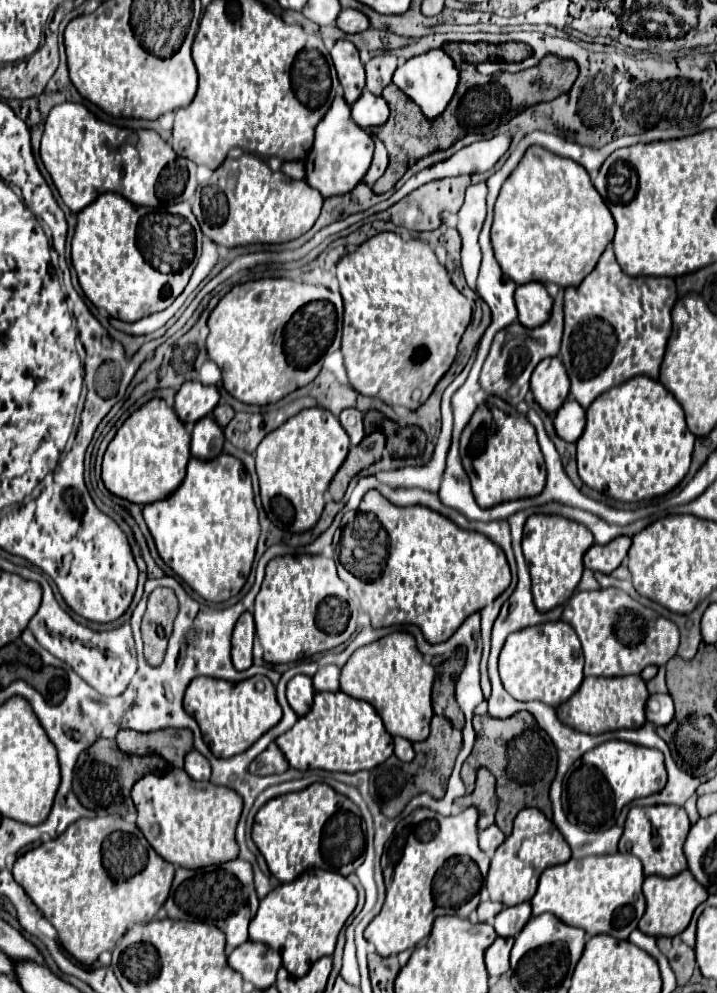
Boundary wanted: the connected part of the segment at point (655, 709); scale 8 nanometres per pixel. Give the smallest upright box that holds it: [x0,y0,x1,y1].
[647,693,673,725]

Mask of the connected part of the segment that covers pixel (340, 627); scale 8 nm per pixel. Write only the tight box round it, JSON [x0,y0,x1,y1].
[253,553,355,663]

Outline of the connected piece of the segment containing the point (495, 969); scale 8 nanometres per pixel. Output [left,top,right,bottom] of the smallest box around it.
[485,937,515,977]

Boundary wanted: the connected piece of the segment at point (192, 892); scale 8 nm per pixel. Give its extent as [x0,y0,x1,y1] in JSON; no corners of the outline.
[165,857,259,953]

